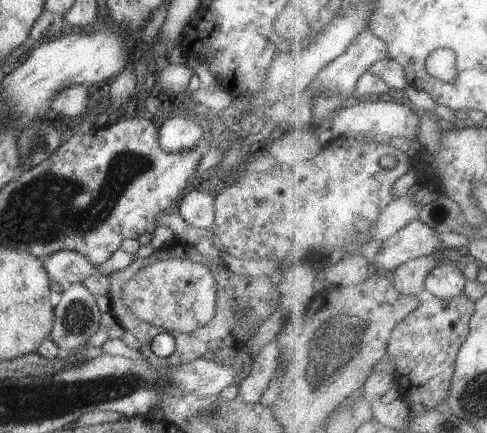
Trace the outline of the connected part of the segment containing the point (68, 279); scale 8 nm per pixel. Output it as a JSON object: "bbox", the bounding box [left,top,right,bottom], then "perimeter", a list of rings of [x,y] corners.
{"bbox":[42,250,99,287],"perimeter":[[[58,250],[42,259],[44,269],[52,284],[62,287],[82,284],[84,279],[99,273],[81,253],[70,250]]]}

